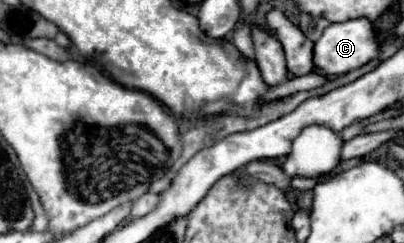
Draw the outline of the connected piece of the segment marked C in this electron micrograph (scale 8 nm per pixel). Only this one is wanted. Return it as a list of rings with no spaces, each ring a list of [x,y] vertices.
[[[359,17],[359,19],[351,19],[345,23],[331,23],[321,39],[315,43],[315,67],[331,77],[331,75],[341,75],[347,73],[351,69],[357,69],[365,63],[369,63],[371,59],[377,59],[381,55],[381,47],[377,43],[377,35],[375,35],[375,27],[369,19]]]

